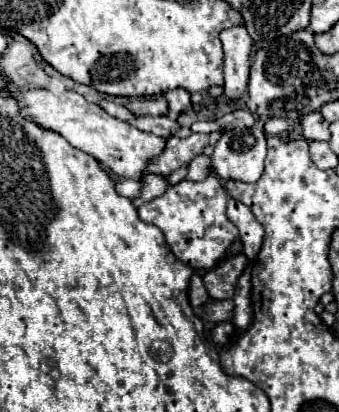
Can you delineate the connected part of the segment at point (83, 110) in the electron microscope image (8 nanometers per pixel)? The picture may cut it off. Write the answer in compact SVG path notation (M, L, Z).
M32 89L32 91L26 91L18 103L20 103L24 117L32 119L34 123L38 123L44 129L52 129L52 131L64 135L64 139L68 139L68 143L72 143L76 149L96 157L106 169L112 169L112 173L116 173L120 179L142 181L142 193L140 193L140 197L136 197L132 201L136 207L160 197L170 187L168 177L144 173L148 163L164 151L166 137L158 137L158 135L140 131L134 125L130 125L128 121L108 115L100 105L86 101L76 91L64 91L60 95L54 95L46 89Z

